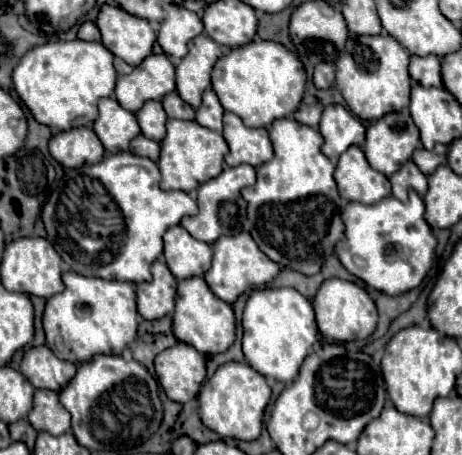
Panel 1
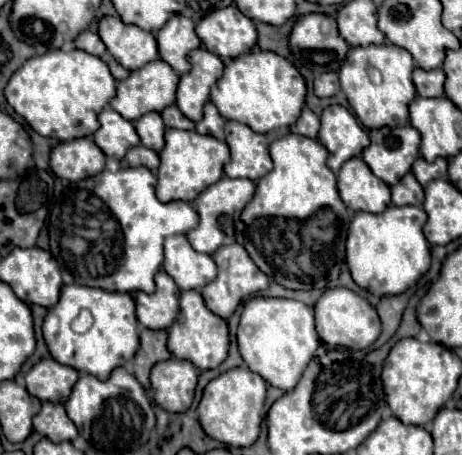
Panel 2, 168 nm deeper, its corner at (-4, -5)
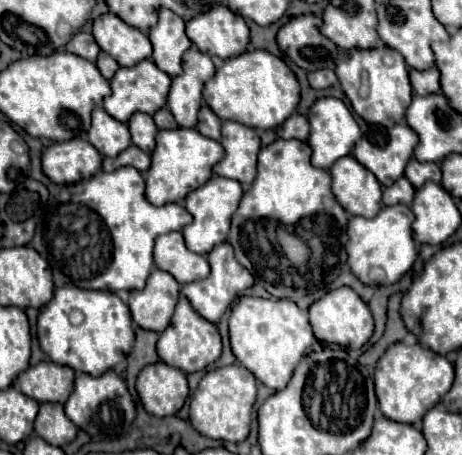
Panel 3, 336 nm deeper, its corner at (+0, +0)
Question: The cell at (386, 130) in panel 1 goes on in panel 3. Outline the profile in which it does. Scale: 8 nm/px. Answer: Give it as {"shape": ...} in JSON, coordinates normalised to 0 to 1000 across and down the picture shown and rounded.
{"shape":[[[857,273],[848,281],[801,277],[797,290],[784,299],[784,308],[766,321],[762,338],[784,365],[792,365],[814,387],[814,396],[827,409],[848,409],[874,382],[874,365],[892,347],[892,330],[900,316],[905,316],[905,299],[896,295],[896,286],[887,286],[887,277],[874,273]]]}

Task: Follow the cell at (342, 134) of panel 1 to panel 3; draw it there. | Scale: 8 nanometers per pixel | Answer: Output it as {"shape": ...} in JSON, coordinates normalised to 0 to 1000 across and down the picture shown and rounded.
{"shape":[[[693,215],[671,233],[667,246],[667,268],[671,268],[671,299],[667,299],[667,316],[675,325],[675,365],[697,369],[697,374],[714,374],[714,365],[740,347],[753,343],[766,325],[766,316],[775,312],[775,303],[784,303],[779,277],[766,264],[762,246],[749,237],[749,229],[732,215]]]}

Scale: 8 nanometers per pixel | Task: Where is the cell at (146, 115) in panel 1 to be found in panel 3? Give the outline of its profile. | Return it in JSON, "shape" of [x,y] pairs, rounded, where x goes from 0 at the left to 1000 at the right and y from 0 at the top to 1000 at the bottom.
{"shape":[[[290,251],[290,259],[281,259],[277,268],[277,286],[290,321],[299,321],[320,338],[333,330],[333,303],[342,281],[333,277],[333,264],[325,251]]]}

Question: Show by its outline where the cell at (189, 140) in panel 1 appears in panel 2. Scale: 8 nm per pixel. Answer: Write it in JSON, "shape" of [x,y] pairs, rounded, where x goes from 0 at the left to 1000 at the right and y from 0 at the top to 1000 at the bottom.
{"shape":[[[364,284],[359,319],[346,336],[346,371],[342,371],[342,407],[338,429],[355,446],[394,437],[416,446],[442,415],[463,407],[481,389],[485,363],[498,354],[498,327],[485,310],[472,310],[459,297],[433,297],[424,288]]]}

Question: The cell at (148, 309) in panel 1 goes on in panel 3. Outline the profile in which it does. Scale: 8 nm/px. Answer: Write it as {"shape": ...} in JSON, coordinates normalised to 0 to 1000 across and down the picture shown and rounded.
{"shape":[[[333,589],[320,607],[316,633],[281,642],[277,673],[286,703],[312,725],[351,730],[368,712],[385,655],[390,624],[377,615],[377,607]]]}

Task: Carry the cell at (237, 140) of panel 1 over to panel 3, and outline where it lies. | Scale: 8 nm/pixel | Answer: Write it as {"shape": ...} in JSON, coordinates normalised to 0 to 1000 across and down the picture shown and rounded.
{"shape":[[[481,268],[485,347],[463,365],[463,382],[515,396],[537,409],[550,400],[554,343],[563,330],[563,303],[554,286],[524,277],[515,268]]]}

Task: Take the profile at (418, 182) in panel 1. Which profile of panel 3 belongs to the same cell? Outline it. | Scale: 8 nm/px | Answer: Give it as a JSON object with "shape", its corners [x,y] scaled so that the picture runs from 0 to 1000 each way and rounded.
{"shape":[[[870,387],[861,391],[861,400],[853,400],[848,409],[831,413],[831,435],[827,444],[848,453],[848,448],[874,448],[874,453],[887,453],[887,444],[896,440],[896,409]]]}

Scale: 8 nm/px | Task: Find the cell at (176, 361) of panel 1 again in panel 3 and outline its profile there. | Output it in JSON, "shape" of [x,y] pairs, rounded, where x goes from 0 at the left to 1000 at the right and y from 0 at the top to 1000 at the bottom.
{"shape":[[[355,796],[320,800],[294,835],[294,862],[320,910],[342,919],[385,910],[407,870],[403,822]]]}

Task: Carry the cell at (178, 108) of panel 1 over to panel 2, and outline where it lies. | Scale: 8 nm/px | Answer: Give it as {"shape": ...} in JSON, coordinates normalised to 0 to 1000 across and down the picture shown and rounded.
{"shape":[[[368,231],[368,235],[359,235],[346,253],[351,253],[359,279],[381,279],[381,284],[420,284],[420,266],[411,266],[407,257],[398,257],[394,244],[385,240],[385,231]]]}

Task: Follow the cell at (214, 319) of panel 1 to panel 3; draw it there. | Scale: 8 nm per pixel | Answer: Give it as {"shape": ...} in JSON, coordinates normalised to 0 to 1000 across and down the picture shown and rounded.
{"shape":[[[394,651],[385,659],[385,673],[377,681],[368,716],[342,743],[338,774],[342,774],[346,791],[359,796],[364,804],[377,804],[403,822],[416,822],[416,818],[442,813],[446,804],[455,804],[459,796],[468,796],[476,787],[481,747],[476,747],[468,716],[459,708],[446,708],[437,695],[429,695],[420,686],[420,677],[411,673],[411,664],[403,664],[403,655]]]}

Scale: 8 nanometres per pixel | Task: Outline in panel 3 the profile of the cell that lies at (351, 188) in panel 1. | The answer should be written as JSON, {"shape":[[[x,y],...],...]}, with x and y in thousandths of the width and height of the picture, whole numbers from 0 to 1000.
{"shape":[[[766,343],[723,356],[714,382],[719,422],[749,466],[788,479],[810,479],[818,470],[827,457],[827,409]]]}

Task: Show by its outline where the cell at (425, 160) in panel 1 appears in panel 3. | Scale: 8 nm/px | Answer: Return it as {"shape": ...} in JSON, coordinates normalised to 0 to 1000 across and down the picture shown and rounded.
{"shape":[[[892,347],[874,374],[874,387],[887,396],[887,404],[896,413],[909,413],[918,400],[935,396],[935,400],[952,400],[957,382],[952,382],[952,365],[939,356],[905,356],[900,347]]]}

